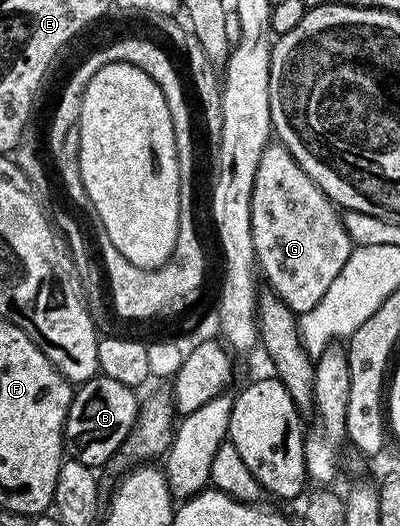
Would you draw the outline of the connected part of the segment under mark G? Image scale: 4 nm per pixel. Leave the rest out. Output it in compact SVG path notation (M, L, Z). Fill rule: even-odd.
M271 143L261 155L260 167L253 183L251 215L257 269L261 277L263 272L264 279L271 284L268 285L270 292L276 293L296 315L313 311L313 307L321 303L321 295L329 291L333 279L341 275L341 267L345 267L353 248L340 210L315 186L313 179L309 179L286 146Z

